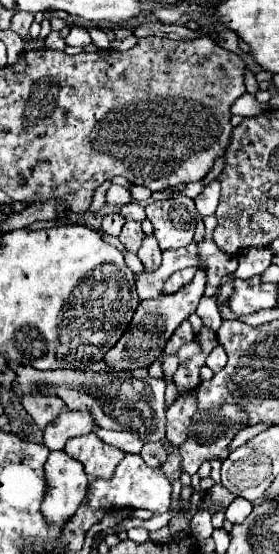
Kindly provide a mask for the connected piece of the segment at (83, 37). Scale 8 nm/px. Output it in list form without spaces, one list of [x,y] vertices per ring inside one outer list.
[[[72,27],[70,33],[66,35],[66,45],[78,45],[78,47],[86,47],[90,43],[90,33],[86,27]]]

